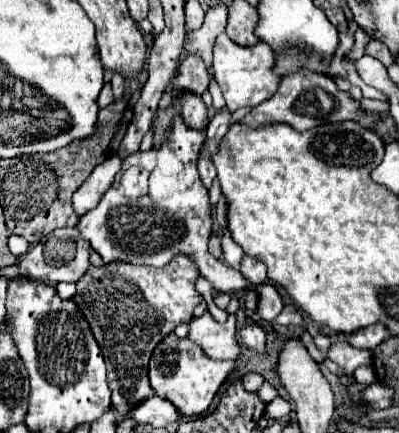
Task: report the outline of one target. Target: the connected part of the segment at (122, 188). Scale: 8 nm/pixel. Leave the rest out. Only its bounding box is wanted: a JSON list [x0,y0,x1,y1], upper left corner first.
[76,116,250,292]

